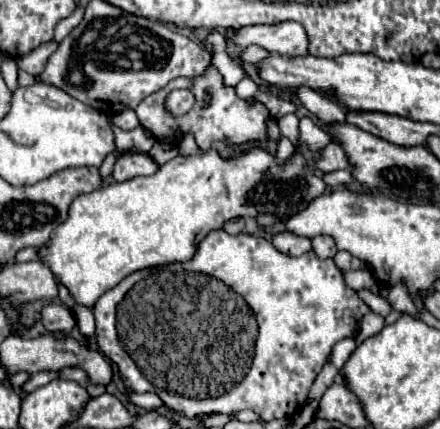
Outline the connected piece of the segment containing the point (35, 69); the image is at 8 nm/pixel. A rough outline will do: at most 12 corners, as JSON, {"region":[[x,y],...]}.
{"region":[[56,41],[40,45],[20,57],[18,69],[40,75],[48,57],[58,49]]}

